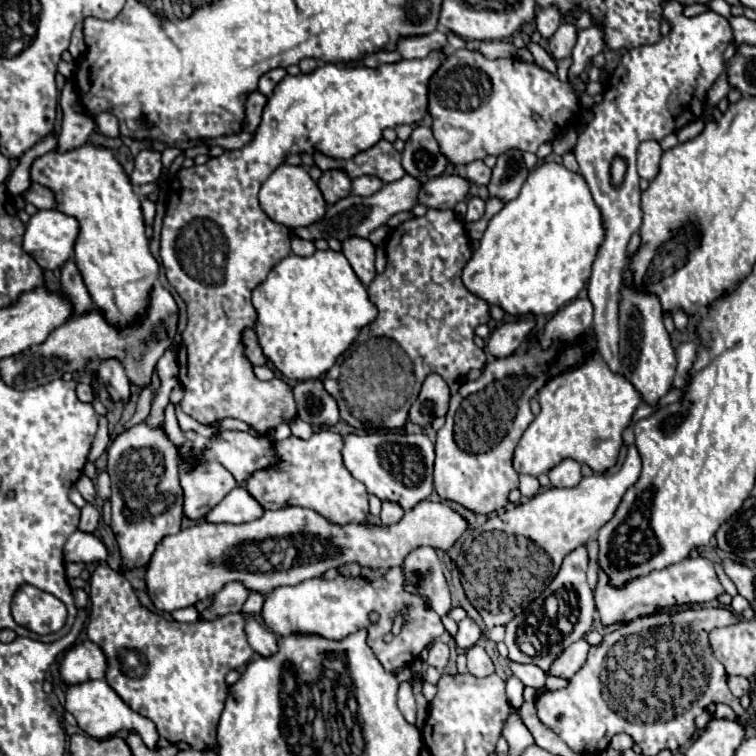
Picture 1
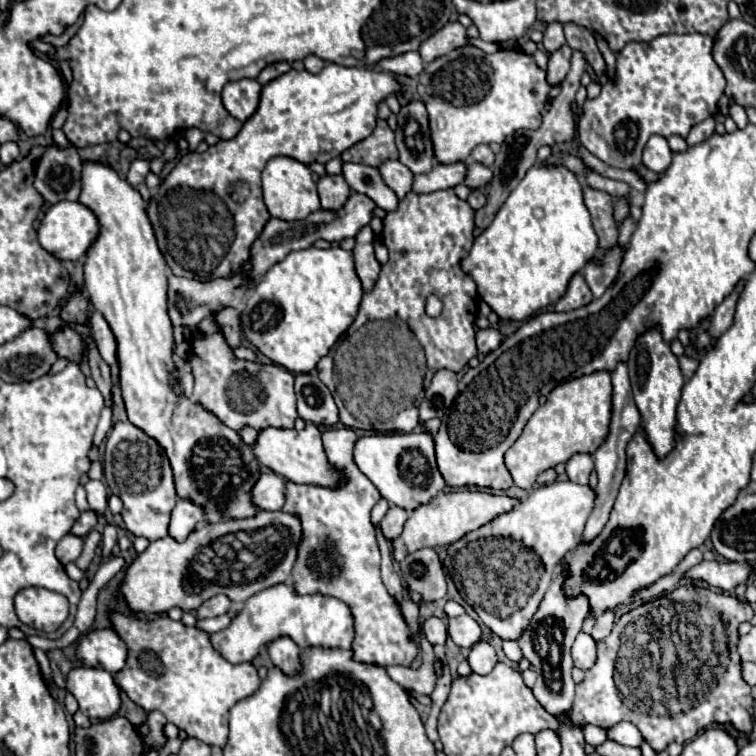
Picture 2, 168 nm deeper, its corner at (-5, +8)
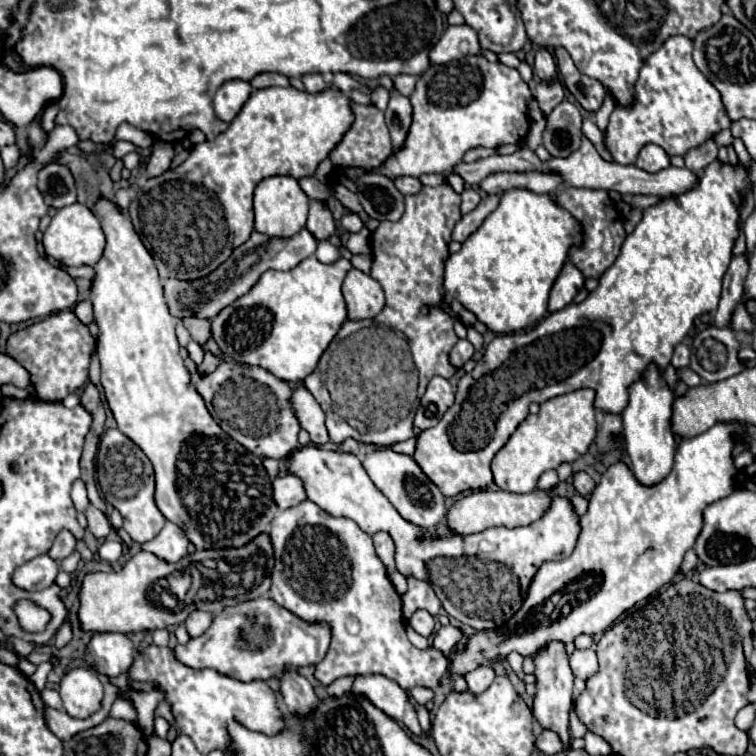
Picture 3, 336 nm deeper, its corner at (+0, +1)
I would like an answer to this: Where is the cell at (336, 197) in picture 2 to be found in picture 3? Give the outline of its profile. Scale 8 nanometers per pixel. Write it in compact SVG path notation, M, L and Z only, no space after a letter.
M310 200L310 214L308 214L308 224L306 230L318 240L328 240L334 232L336 232L336 222L330 214L330 210L318 202L318 200Z

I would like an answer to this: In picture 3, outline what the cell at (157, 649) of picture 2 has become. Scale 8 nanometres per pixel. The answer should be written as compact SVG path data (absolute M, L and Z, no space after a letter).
M154 644L138 654L130 674L134 680L146 680L164 690L166 700L172 704L176 726L194 740L200 754L228 748L230 720L238 720L242 726L248 726L248 730L262 734L280 734L280 730L284 730L284 712L278 706L274 690L262 680L238 682L218 674L216 670L192 670L180 664L170 648Z

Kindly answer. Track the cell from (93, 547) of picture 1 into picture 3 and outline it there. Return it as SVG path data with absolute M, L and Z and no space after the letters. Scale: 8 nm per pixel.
M50 556L34 558L32 562L26 562L24 566L16 568L16 574L12 574L12 582L20 586L22 590L44 590L54 584L54 578L58 574L58 564Z

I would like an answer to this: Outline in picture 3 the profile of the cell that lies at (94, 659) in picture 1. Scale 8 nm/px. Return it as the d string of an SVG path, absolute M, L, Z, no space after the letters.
M94 634L86 648L86 662L110 678L128 672L134 662L134 646L126 634Z

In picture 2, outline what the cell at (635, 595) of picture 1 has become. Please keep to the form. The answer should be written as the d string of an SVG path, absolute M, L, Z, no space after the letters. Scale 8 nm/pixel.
M701 561L695 567L691 567L689 571L685 571L685 577L693 579L693 581L705 581L711 587L723 589L733 593L733 589L747 581L747 577L751 575L751 567L745 563L719 563L719 561Z

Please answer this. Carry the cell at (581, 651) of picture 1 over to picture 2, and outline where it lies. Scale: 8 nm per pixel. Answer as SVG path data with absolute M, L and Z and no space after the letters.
M581 631L573 643L571 655L573 655L575 667L579 667L583 671L591 669L595 663L595 641L593 641L593 637L589 633Z

